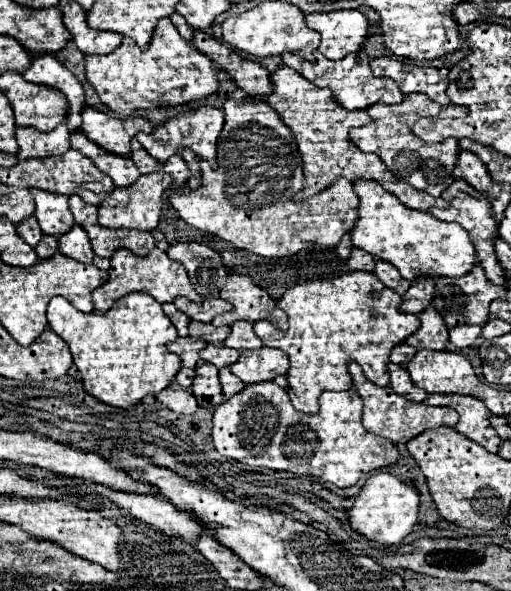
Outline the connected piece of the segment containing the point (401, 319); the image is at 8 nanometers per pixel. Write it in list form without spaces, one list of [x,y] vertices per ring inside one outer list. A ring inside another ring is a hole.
[[[351,272],[339,278],[311,280],[289,288],[277,302],[289,316],[287,332],[277,330],[271,322],[255,322],[253,330],[265,346],[287,352],[291,360],[287,372],[291,404],[299,412],[317,414],[321,392],[353,388],[347,370],[349,362],[357,362],[373,384],[389,388],[389,354],[419,328],[419,318],[415,314],[403,314],[399,302],[399,294],[383,286],[375,274]]]

